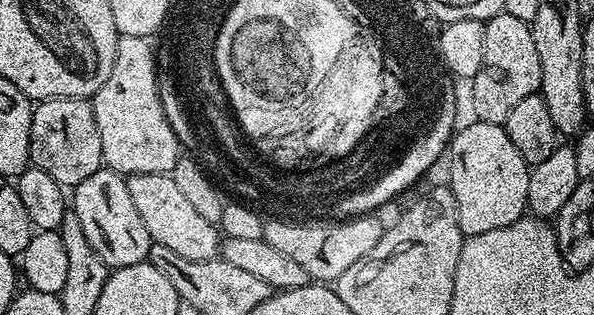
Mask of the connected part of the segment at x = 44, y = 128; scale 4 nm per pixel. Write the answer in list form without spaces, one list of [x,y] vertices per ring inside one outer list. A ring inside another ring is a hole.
[[[45,98],[31,111],[31,166],[41,168],[41,172],[49,172],[53,180],[57,180],[64,188],[73,188],[85,180],[85,176],[93,176],[103,166],[101,152],[101,135],[97,132],[97,120],[93,116],[90,101],[85,98]]]

